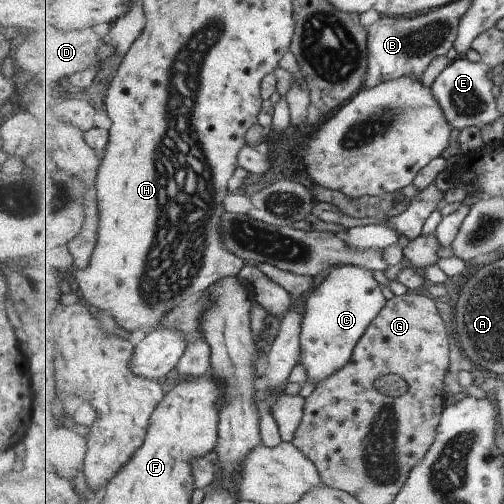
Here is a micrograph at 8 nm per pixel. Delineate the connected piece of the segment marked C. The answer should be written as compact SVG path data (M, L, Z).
M341 265L332 269L314 289L307 300L306 314L302 320L300 363L307 371L307 382L314 381L317 386L350 363L359 340L388 304L383 294L384 280L375 276L370 269Z

